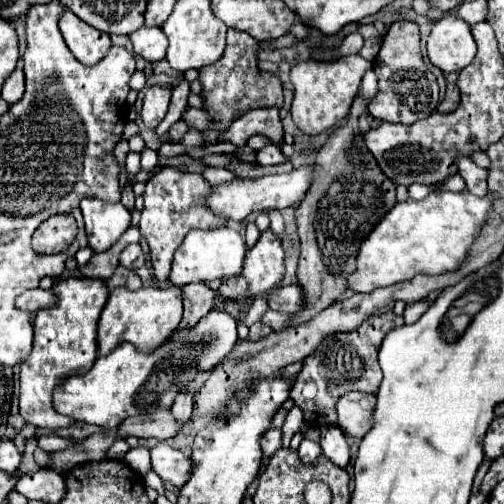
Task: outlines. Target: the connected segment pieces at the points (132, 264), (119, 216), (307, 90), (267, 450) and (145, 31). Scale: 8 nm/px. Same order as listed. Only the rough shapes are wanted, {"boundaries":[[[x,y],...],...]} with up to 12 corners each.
{"boundaries":[[[129,243],[119,257],[127,269],[145,265],[145,253],[139,243]],[[83,199],[89,247],[107,251],[131,225],[121,203]],[[295,63],[293,123],[317,135],[347,117],[371,63]],[[281,427],[269,429],[261,439],[263,455],[281,449]],[[159,27],[129,35],[133,51],[147,61],[165,57],[167,37]]]}

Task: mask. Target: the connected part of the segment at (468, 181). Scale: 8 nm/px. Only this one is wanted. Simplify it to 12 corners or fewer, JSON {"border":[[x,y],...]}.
{"border":[[459,157],[459,175],[473,195],[487,193],[487,169]]}

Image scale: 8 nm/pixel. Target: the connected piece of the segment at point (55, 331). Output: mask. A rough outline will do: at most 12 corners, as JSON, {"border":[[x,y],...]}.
{"border":[[65,277],[55,307],[35,315],[21,363],[21,417],[33,427],[75,421],[53,389],[97,359],[101,279]]}

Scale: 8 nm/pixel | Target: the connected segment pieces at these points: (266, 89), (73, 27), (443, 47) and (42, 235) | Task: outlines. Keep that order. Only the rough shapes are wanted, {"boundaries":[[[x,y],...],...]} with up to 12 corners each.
{"boundaries":[[[229,29],[223,57],[199,69],[203,131],[219,139],[241,109],[283,107],[279,77],[261,77],[261,43]],[[69,9],[59,17],[59,31],[69,51],[95,65],[111,47],[101,33]],[[441,17],[427,39],[429,61],[459,71],[475,59],[469,25]],[[71,215],[49,217],[33,233],[39,255],[63,253],[77,235]]]}

